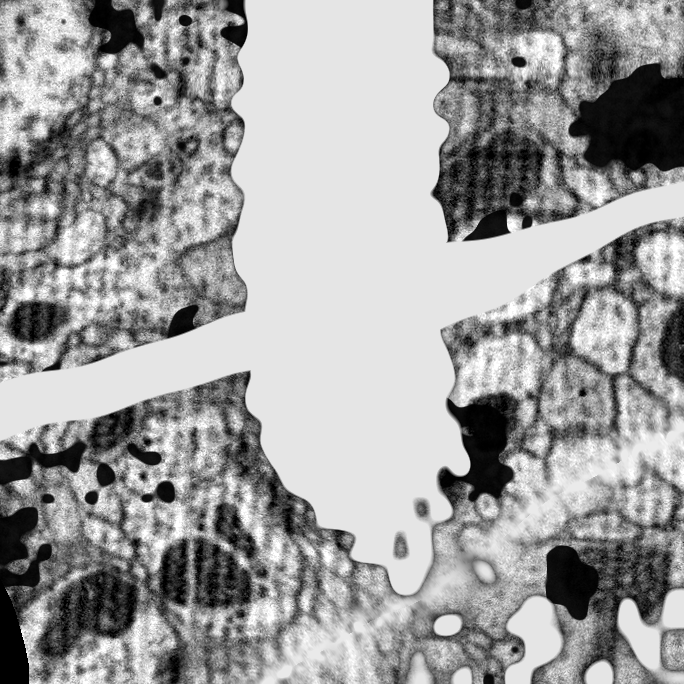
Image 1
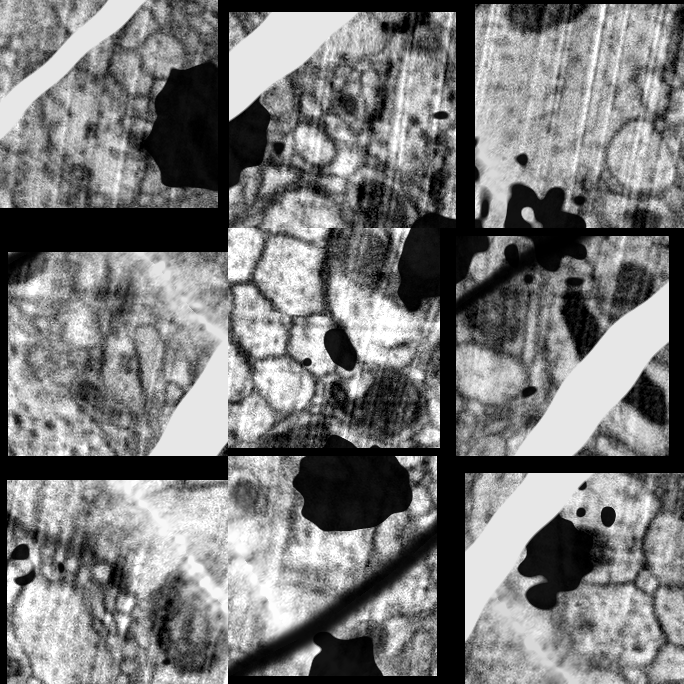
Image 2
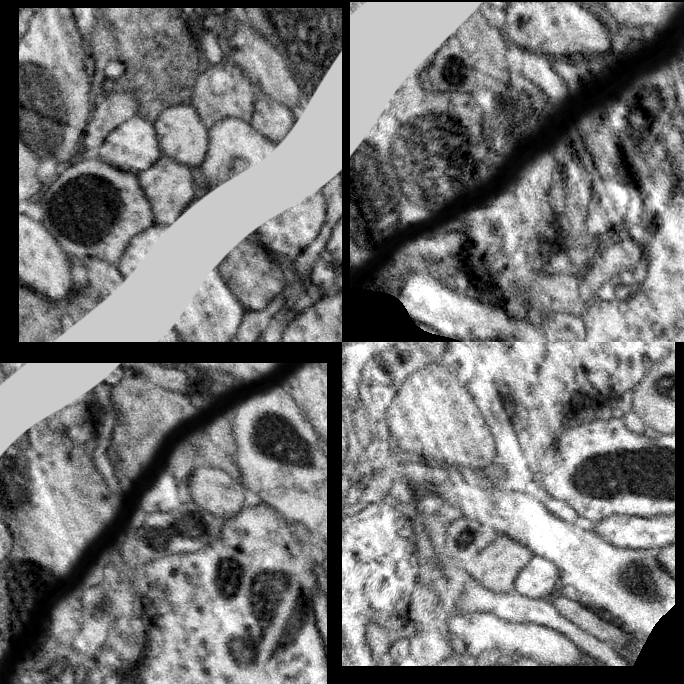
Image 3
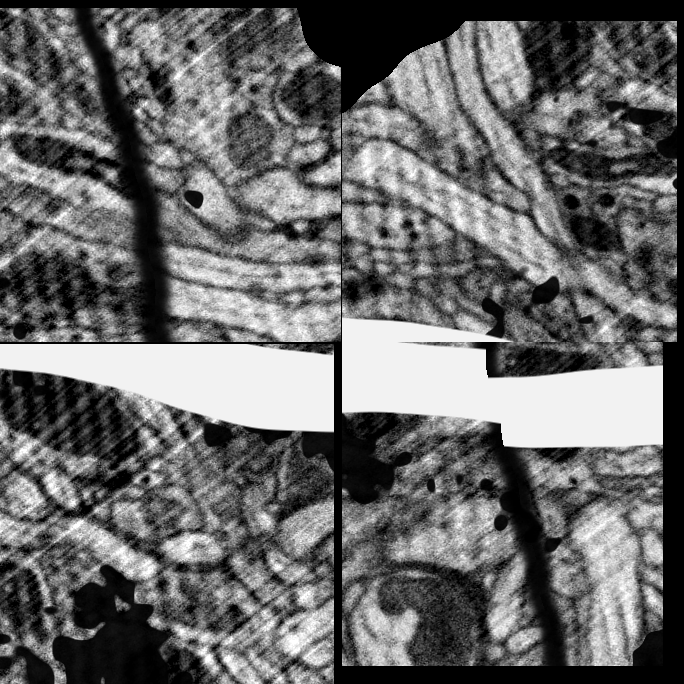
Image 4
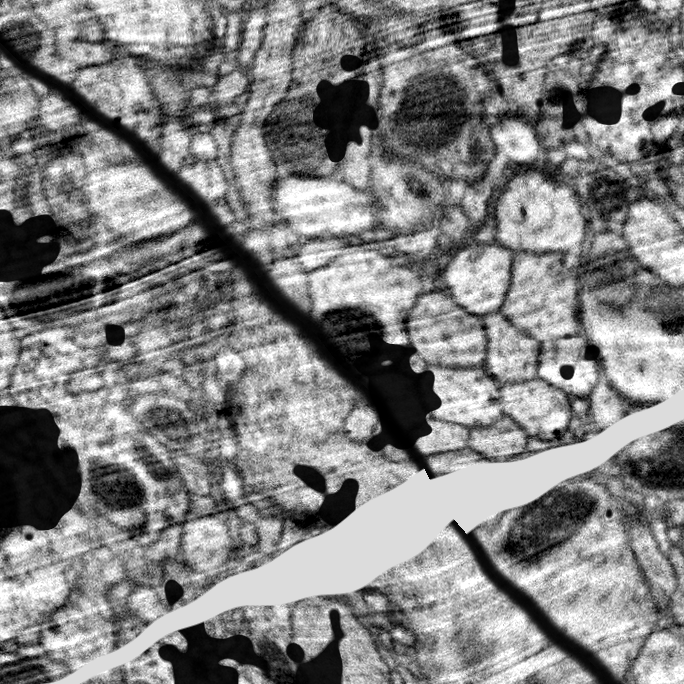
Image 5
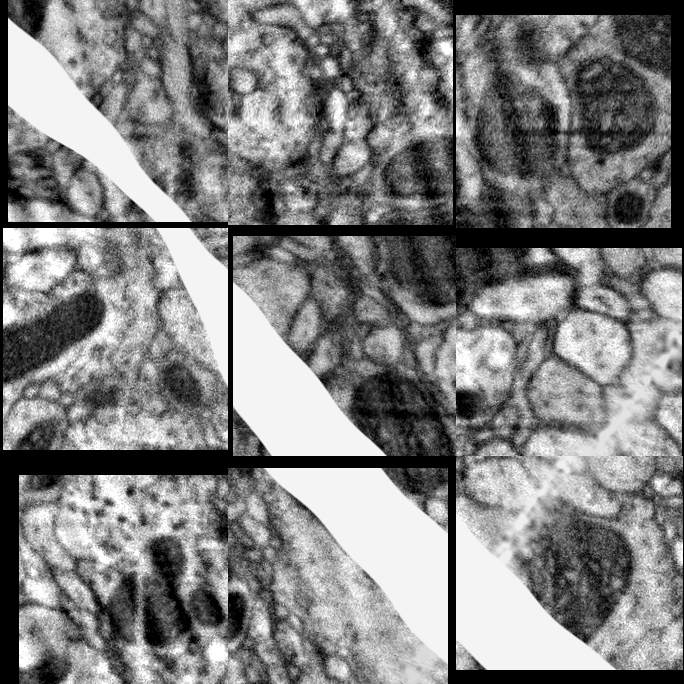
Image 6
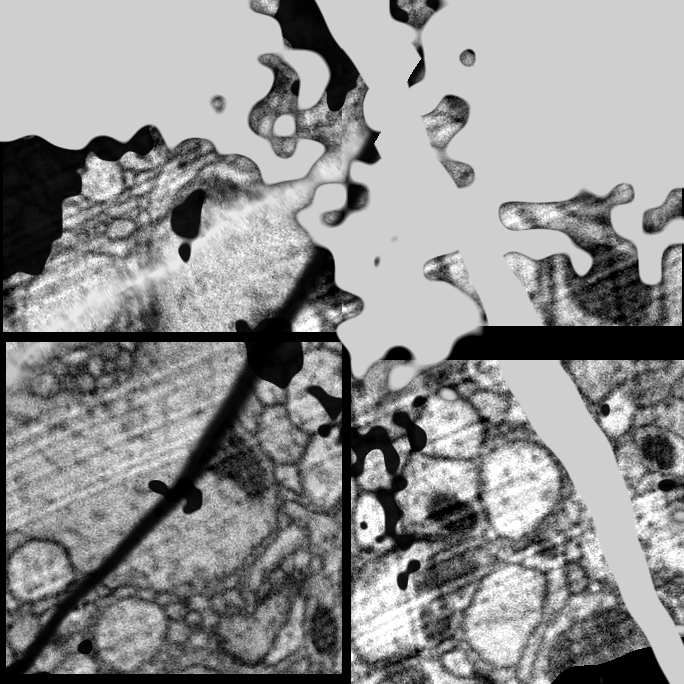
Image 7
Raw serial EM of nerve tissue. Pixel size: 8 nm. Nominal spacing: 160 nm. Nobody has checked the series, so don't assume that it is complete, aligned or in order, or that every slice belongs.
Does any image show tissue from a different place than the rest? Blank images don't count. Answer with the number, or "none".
4

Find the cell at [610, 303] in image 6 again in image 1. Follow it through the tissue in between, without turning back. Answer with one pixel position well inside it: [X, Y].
[583, 275]

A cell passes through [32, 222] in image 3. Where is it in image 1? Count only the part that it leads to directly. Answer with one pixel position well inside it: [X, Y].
[675, 265]

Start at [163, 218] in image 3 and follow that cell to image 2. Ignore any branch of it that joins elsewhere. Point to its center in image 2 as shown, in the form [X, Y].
[261, 331]

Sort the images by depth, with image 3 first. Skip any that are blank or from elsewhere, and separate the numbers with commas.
3, 6, 1, 7, 5, 2

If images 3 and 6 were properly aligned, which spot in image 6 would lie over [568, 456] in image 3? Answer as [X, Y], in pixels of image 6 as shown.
[102, 331]

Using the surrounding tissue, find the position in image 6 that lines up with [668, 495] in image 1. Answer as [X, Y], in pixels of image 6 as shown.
[641, 459]

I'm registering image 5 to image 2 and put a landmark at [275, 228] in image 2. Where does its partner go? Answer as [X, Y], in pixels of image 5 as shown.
[513, 252]

